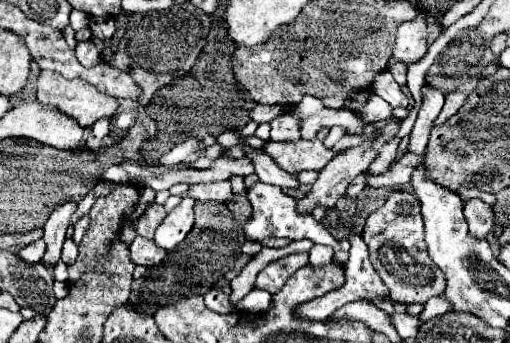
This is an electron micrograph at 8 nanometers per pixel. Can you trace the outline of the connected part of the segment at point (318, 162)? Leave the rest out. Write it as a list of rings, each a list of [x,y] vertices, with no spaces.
[[[366,123],[364,133],[350,135],[346,133],[332,149],[324,147],[318,137],[314,139],[296,139],[296,141],[266,141],[262,151],[270,155],[278,167],[282,167],[288,173],[300,173],[300,171],[322,171],[326,163],[336,157],[338,153],[346,151],[346,147],[362,145],[362,141],[372,141],[378,133],[378,123]]]

